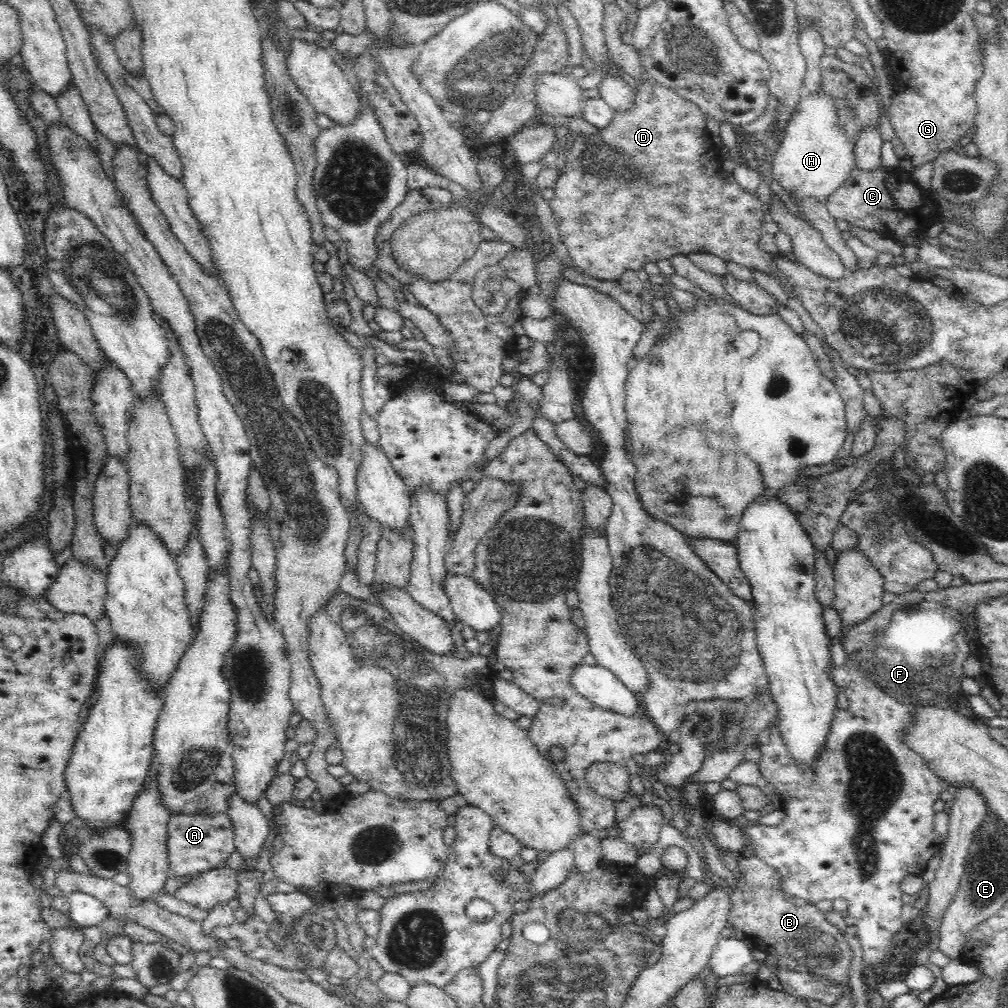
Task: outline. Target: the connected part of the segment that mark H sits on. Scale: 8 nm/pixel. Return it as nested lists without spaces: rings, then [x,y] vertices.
[[[816,96],[799,102],[785,128],[785,135],[770,162],[771,176],[786,190],[798,208],[802,199],[808,197],[825,204],[825,200],[849,177],[854,168],[854,146],[838,127],[834,102],[824,102],[826,96]]]

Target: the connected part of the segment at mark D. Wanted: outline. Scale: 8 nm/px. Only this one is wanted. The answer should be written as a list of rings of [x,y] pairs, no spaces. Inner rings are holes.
[[[651,77],[646,82],[640,82],[638,91],[635,94],[635,104],[630,110],[615,111],[612,122],[608,128],[603,128],[600,134],[590,136],[580,136],[576,140],[576,144],[572,146],[571,151],[566,157],[563,171],[559,174],[555,184],[554,198],[549,202],[553,216],[558,224],[560,241],[566,246],[568,256],[576,268],[582,269],[586,275],[590,275],[600,280],[620,280],[626,270],[640,271],[648,263],[654,263],[660,258],[670,258],[676,254],[686,255],[689,252],[706,252],[706,254],[714,254],[723,258],[724,261],[732,261],[740,266],[748,266],[748,268],[756,268],[762,270],[770,276],[772,274],[772,256],[763,249],[756,246],[758,238],[763,235],[764,228],[764,212],[762,212],[762,204],[758,202],[756,196],[748,193],[747,190],[740,189],[740,185],[736,183],[733,174],[728,174],[720,168],[718,164],[719,150],[712,150],[713,139],[711,133],[706,126],[706,116],[700,112],[696,103],[688,101],[680,94],[676,93],[670,87],[657,83]]]

